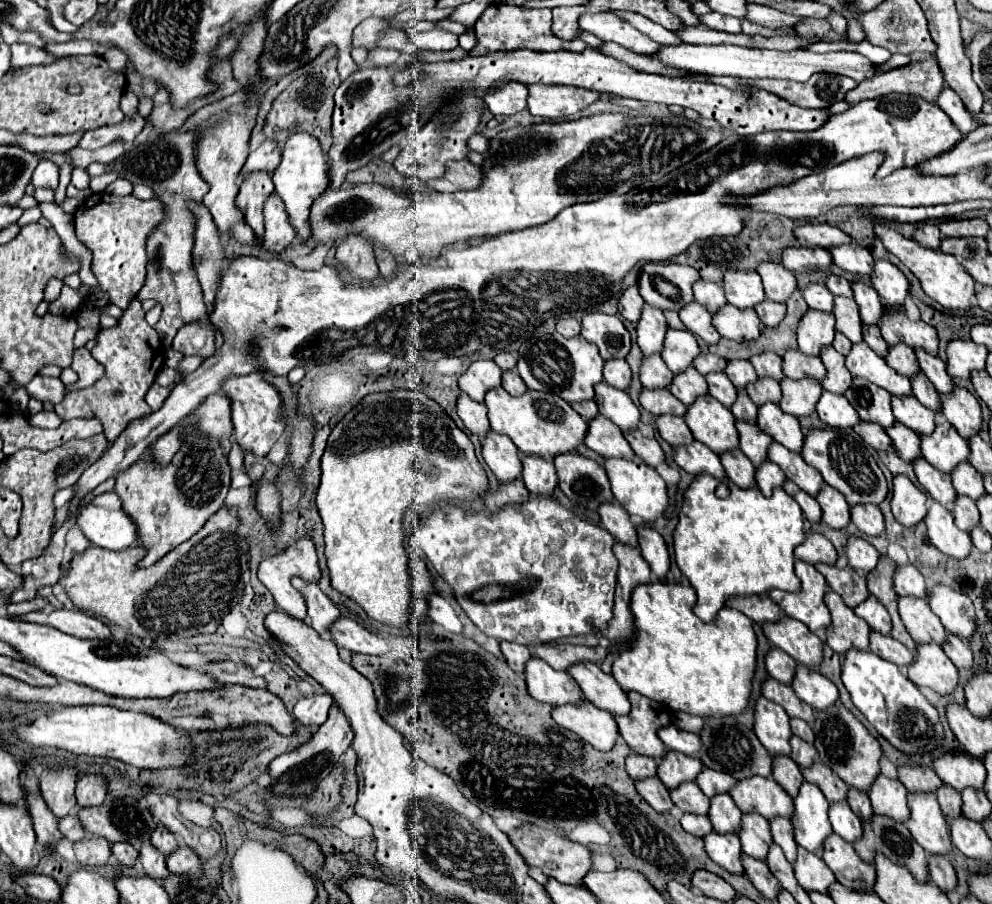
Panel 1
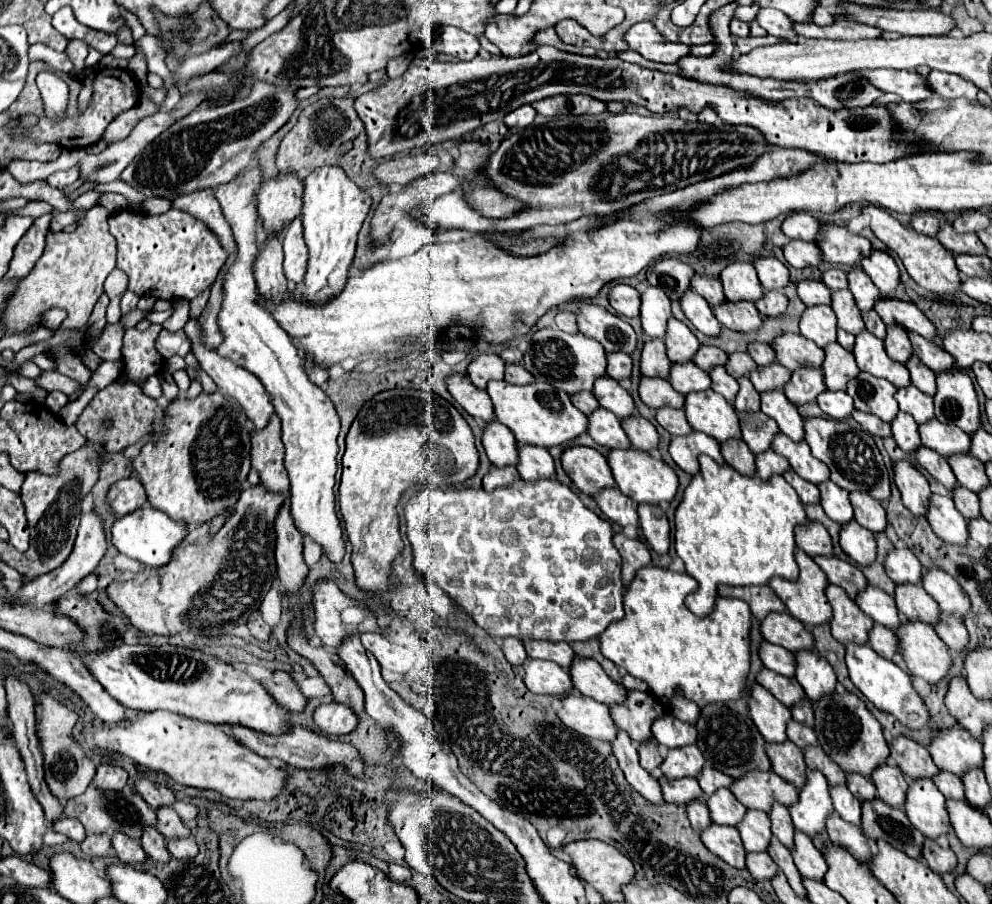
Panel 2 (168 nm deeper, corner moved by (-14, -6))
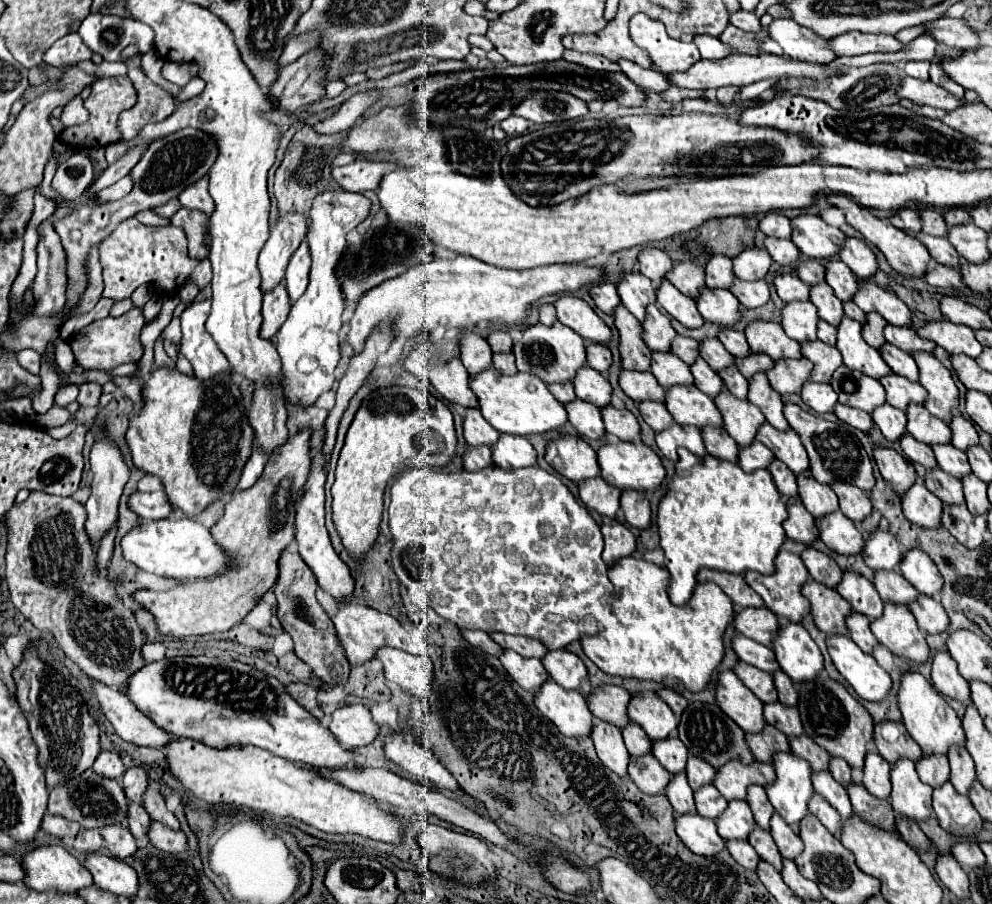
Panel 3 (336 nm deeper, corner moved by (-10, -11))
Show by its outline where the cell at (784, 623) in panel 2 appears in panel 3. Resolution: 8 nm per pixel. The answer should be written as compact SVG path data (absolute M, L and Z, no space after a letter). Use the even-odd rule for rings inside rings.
M766 606L736 610L732 624L740 634L744 634L756 642L768 644L768 646L770 646L770 640L774 638L776 630L780 626L776 614L770 612Z

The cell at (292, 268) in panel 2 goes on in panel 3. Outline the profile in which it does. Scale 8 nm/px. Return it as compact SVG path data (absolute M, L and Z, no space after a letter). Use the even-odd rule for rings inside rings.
M302 242L298 252L294 252L288 270L286 270L286 290L292 302L296 302L308 288L308 274L310 274L310 250L308 244Z

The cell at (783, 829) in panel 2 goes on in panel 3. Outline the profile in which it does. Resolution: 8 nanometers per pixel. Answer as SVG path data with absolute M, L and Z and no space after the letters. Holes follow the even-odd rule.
M750 786L746 794L746 802L754 814L754 822L764 830L770 828L770 816L774 814L772 804L766 800L766 792L762 786Z

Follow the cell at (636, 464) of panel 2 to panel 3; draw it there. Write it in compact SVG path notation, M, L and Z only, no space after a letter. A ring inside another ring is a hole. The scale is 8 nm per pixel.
M618 442L618 444L604 444L600 450L598 450L598 464L600 464L600 476L612 484L612 486L618 486L620 490L624 488L634 488L634 490L656 490L664 476L666 476L666 470L660 462L660 456L648 448L646 444L642 442Z

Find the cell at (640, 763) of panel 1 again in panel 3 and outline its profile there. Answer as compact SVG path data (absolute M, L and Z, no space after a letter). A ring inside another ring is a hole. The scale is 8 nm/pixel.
M632 720L626 724L626 728L622 728L622 736L624 736L624 744L632 756L644 756L646 752L652 750L652 740Z

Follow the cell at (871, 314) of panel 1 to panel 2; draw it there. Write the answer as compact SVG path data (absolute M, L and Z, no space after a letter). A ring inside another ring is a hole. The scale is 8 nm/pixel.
M852 269L848 273L850 279L850 293L856 299L856 305L860 311L872 311L878 299L882 299L878 287L872 283L872 279L862 269Z

